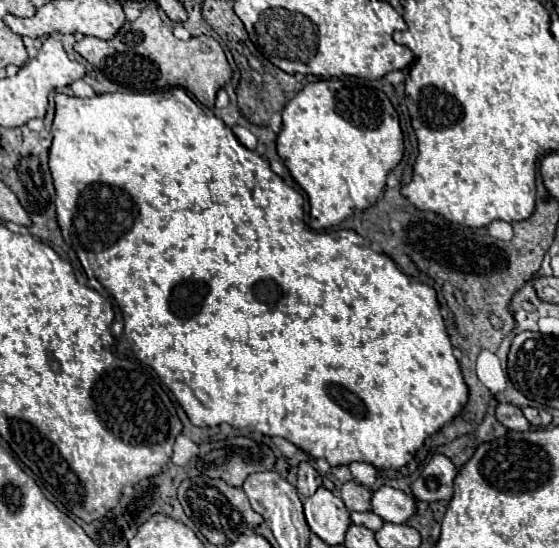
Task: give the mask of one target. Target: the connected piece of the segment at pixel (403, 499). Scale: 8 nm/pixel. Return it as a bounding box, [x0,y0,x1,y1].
[372,486,416,524]

